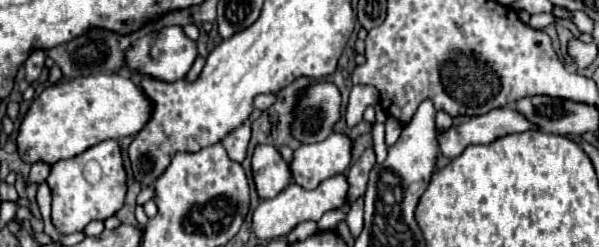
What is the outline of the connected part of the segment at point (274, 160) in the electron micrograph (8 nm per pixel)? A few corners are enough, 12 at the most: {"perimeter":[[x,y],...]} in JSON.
{"perimeter":[[270,144],[252,154],[262,200],[290,184],[288,162]]}

